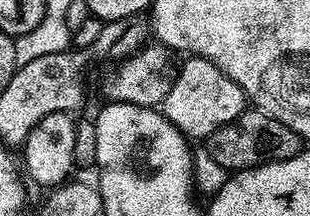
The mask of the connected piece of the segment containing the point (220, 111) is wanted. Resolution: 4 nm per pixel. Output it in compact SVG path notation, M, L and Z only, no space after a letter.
M190 56L187 62L177 67L174 82L170 86L168 96L162 101L160 107L166 119L181 132L187 139L205 140L209 138L216 128L224 128L236 116L240 116L248 108L248 99L230 77L216 64L212 64L207 58Z

